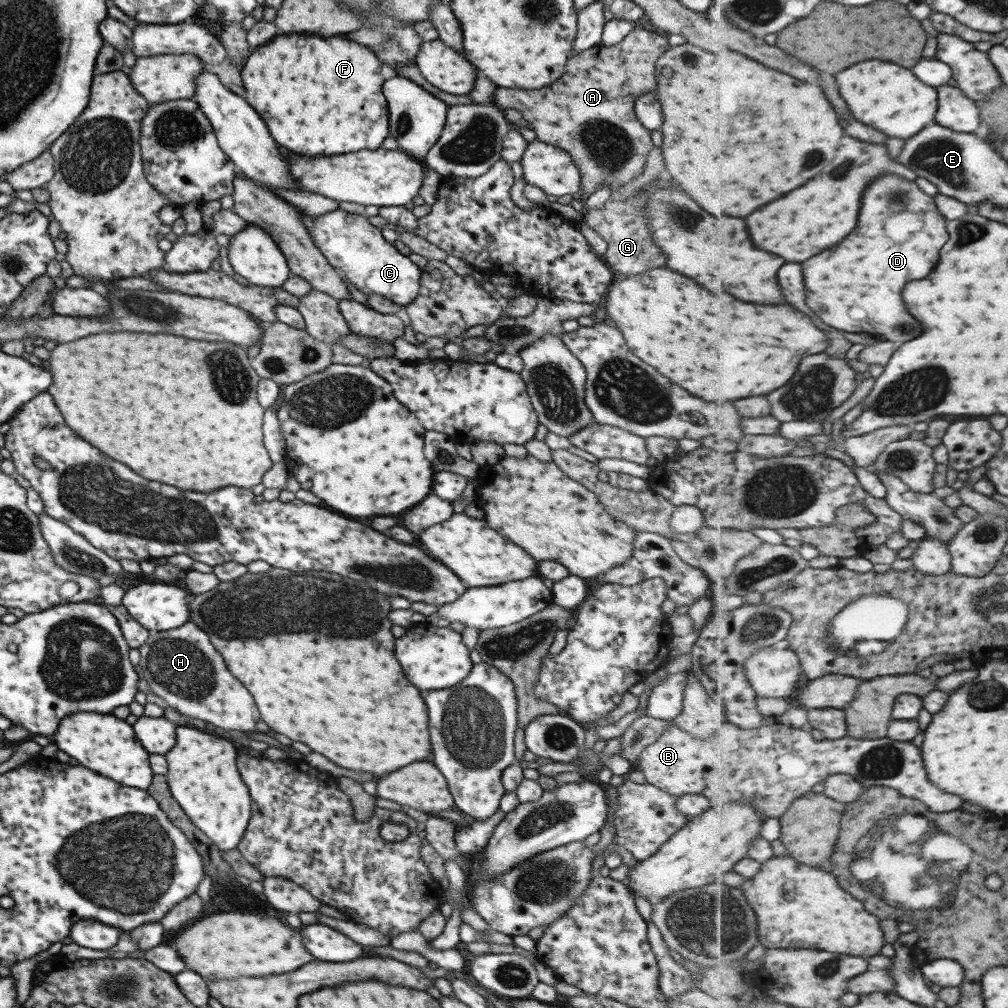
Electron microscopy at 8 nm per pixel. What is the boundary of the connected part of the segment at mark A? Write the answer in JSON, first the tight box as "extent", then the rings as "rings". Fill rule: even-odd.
{"extent":[493,26,669,201],"rings":[[[637,26],[614,46],[596,45],[579,52],[575,58],[568,58],[563,76],[551,85],[536,90],[497,88],[493,102],[504,113],[508,109],[517,111],[523,120],[531,124],[531,130],[538,141],[567,151],[580,174],[581,188],[576,197],[583,201],[603,185],[612,192],[643,172],[648,152],[651,150],[651,140],[649,131],[639,124],[635,117],[634,102],[643,93],[655,90],[654,64],[667,48],[669,46],[664,33]]]}

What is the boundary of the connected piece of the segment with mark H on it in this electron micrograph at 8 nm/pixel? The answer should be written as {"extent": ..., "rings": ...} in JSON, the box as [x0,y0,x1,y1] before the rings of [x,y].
{"extent":[137,621,259,732],"rings":[[[191,621],[166,631],[149,631],[138,651],[137,672],[143,674],[152,693],[162,698],[165,706],[223,730],[249,732],[259,722],[259,712],[249,692],[227,672],[221,655],[213,650],[208,634]]]}

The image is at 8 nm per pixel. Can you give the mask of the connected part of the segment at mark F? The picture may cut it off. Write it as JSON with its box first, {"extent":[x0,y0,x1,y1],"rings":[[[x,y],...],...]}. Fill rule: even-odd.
{"extent":[239,33,388,158],"rings":[[[281,33],[275,35],[267,44],[249,52],[249,56],[245,59],[245,64],[240,69],[239,78],[245,92],[244,99],[255,110],[255,113],[261,116],[261,120],[267,124],[267,130],[273,136],[273,140],[277,144],[281,144],[283,148],[309,158],[309,156],[319,156],[319,154],[333,156],[333,154],[357,152],[361,148],[367,148],[367,150],[379,148],[379,144],[387,138],[388,130],[387,106],[385,106],[385,98],[381,94],[381,84],[383,84],[386,76],[381,62],[377,60],[377,56],[371,52],[371,49],[355,44],[353,40],[345,37],[345,34],[322,37],[315,33]]]}

